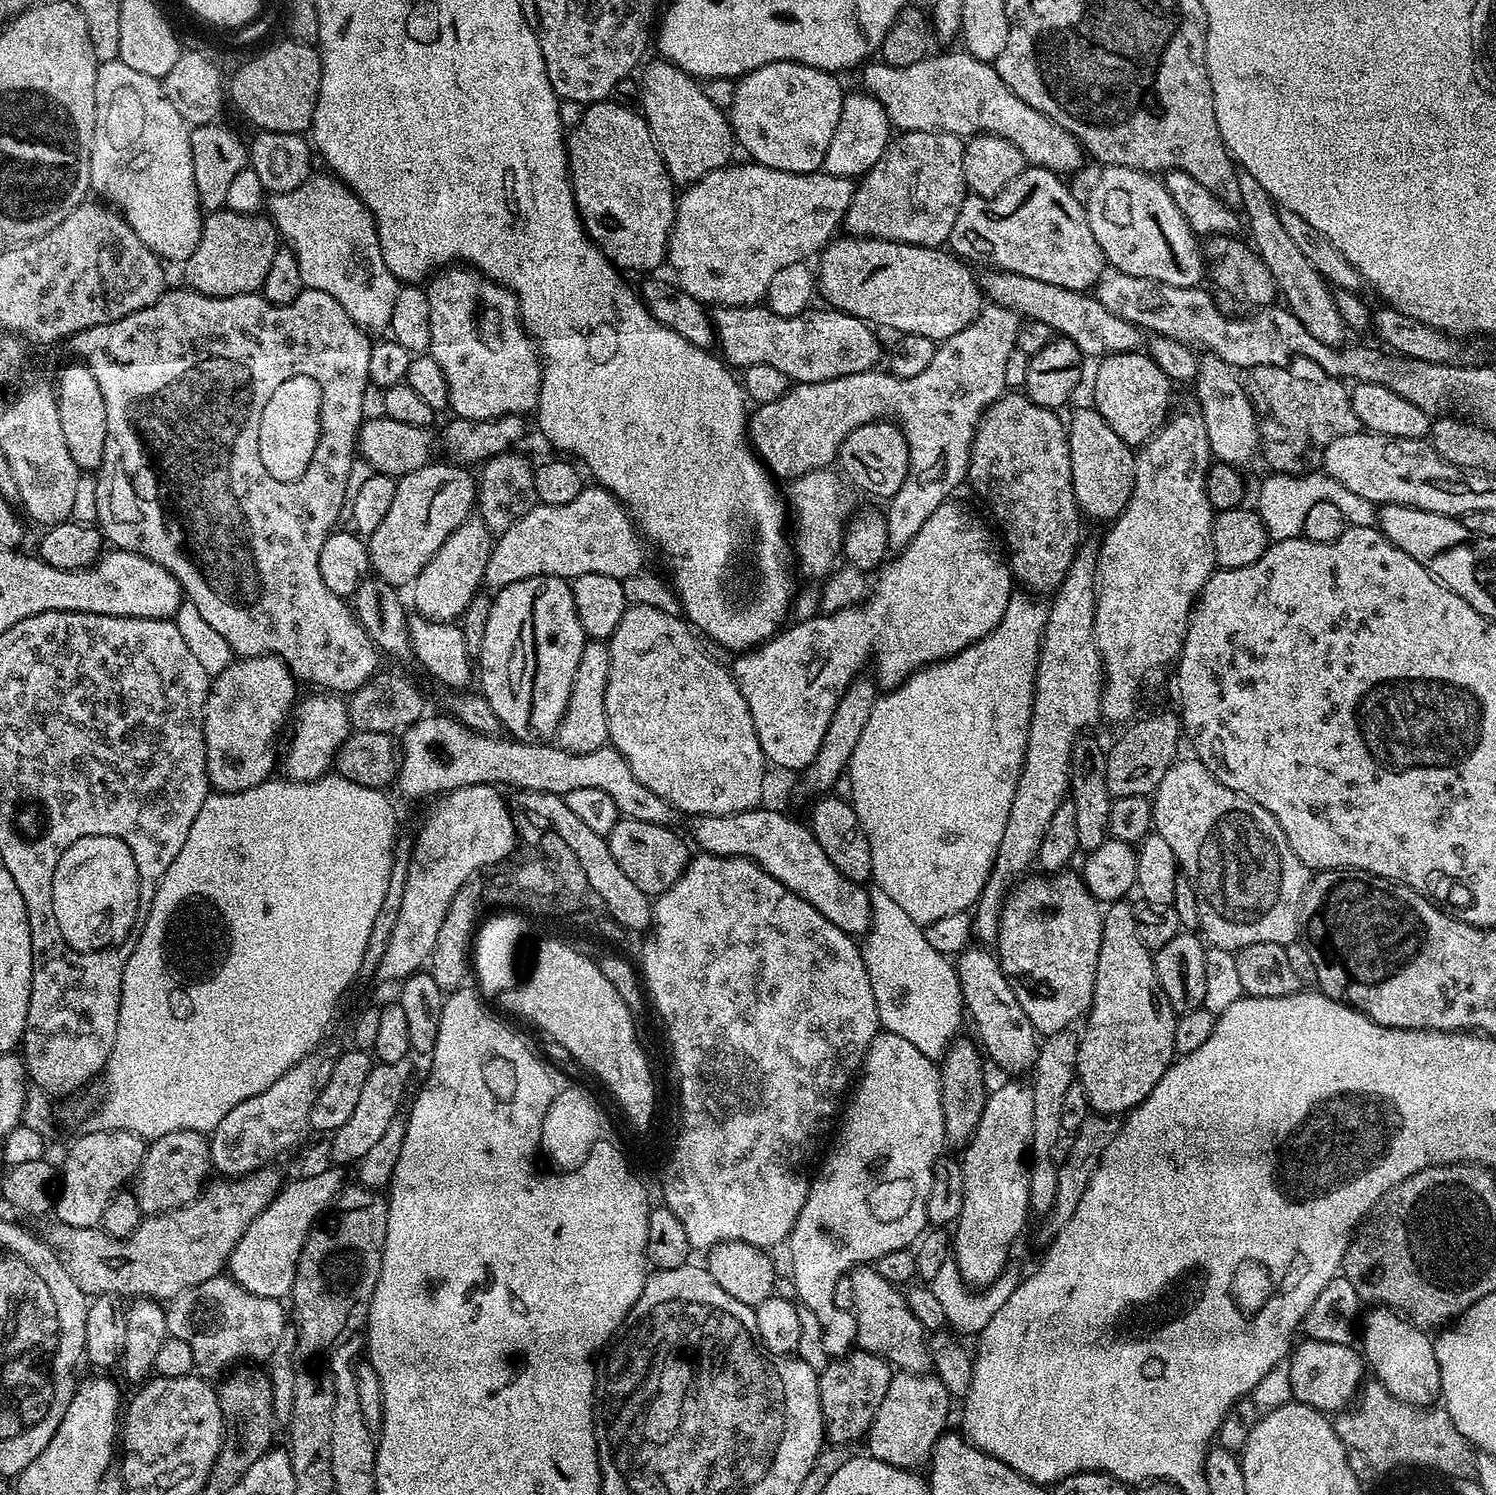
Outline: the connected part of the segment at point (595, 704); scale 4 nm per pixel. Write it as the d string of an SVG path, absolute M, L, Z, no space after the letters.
M585 639L582 658L578 658L578 670L574 670L574 686L570 690L570 702L564 711L564 721L558 733L559 747L568 752L586 754L609 743L606 722L606 682L610 678L610 654L605 641Z

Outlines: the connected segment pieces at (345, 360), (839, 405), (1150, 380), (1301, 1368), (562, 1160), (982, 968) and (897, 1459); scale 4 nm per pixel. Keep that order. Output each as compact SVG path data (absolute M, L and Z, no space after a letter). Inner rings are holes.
M179 286L179 287L180 287L180 288L176 288L176 289L174 289L174 290L173 290L173 292L172 292L172 289L171 289L171 290L165 290L165 292L163 292L163 294L162 294L162 295L161 295L161 296L160 296L160 297L159 297L159 298L158 298L158 299L156 299L156 300L155 300L155 301L154 301L154 303L152 303L152 305L151 305L151 306L149 306L149 308L143 308L143 309L142 309L142 310L138 310L138 311L137 311L137 312L135 312L135 313L134 313L134 314L126 314L126 315L125 315L125 316L123 316L123 317L122 317L122 318L118 318L118 319L117 319L117 320L115 320L115 321L114 321L114 322L106 322L106 323L105 323L105 324L103 324L103 325L102 325L102 326L90 326L90 327L89 327L89 328L87 328L87 329L86 329L86 330L82 330L82 331L81 331L81 332L76 332L76 333L74 333L74 334L73 334L73 336L71 336L71 337L70 337L70 345L71 345L71 344L72 344L72 348L73 348L73 350L74 350L74 351L76 351L76 352L77 352L77 354L78 354L78 355L80 355L80 356L77 356L77 357L80 357L80 358L82 358L82 360L83 360L83 363L85 363L85 364L87 364L87 366L88 366L88 369L89 369L89 370L90 370L90 374L94 374L94 378L98 378L98 386L99 386L99 388L100 388L100 389L101 389L101 390L102 390L102 398L106 398L106 430L107 430L107 432L106 432L106 438L107 438L107 439L108 439L108 440L107 440L107 442L106 442L106 443L105 443L105 449L104 449L104 450L103 450L103 458L102 458L102 462L101 462L101 463L100 463L100 467L98 467L98 468L97 468L97 471L96 471L96 475L95 475L95 477L96 477L96 482L95 482L95 504L96 504L96 510L97 510L97 521L96 521L96 522L97 522L97 525L98 525L98 527L99 527L99 529L100 529L100 531L101 531L101 535L102 535L102 536L103 536L103 537L104 537L104 538L105 538L105 539L106 539L106 540L107 540L107 541L108 541L108 539L109 539L109 540L110 540L110 541L111 541L111 542L112 542L112 543L113 543L113 544L111 544L111 545L112 545L112 546L113 546L113 547L114 547L114 548L115 548L115 549L118 549L118 550L119 550L119 551L123 551L123 552L130 552L130 553L138 553L138 555L139 555L139 556L144 556L144 557L148 557L148 558L150 558L150 560L151 560L151 561L154 561L154 562L156 562L156 563L158 563L158 565L160 565L160 566L162 566L162 567L163 567L163 568L165 568L165 569L166 569L166 570L170 570L170 574L174 574L174 578L175 578L175 579L176 579L176 580L177 580L177 581L178 581L178 582L179 582L179 584L180 584L180 590L181 590L181 593L183 593L183 595L184 595L184 596L185 596L185 597L186 597L186 600L187 600L187 603L190 603L190 604L193 604L193 605L194 605L194 606L198 606L198 614L202 614L202 618L206 618L206 622L207 622L207 623L209 623L209 625L210 625L210 626L211 626L211 627L213 627L213 629L214 629L214 630L218 630L218 634L222 634L222 638L226 638L226 642L227 642L227 643L228 643L228 644L229 644L229 645L230 645L230 647L232 647L232 650L233 650L233 653L235 653L235 655L236 655L236 656L237 656L237 657L240 657L240 658L243 658L243 657L245 657L245 656L279 656L279 657L280 657L280 659L281 659L281 660L283 660L283 661L284 661L284 663L285 663L285 664L287 664L287 666L288 666L288 668L289 668L289 670L290 670L290 671L291 671L291 672L292 672L292 674L293 674L293 676L295 676L295 677L296 677L296 679L297 679L297 681L300 681L300 682L304 682L304 680L309 680L309 682L310 682L310 683L312 683L312 684L321 684L321 686L322 686L322 687L324 687L324 688L321 688L321 689L324 689L324 690L327 690L327 691L328 691L328 692L329 692L329 693L332 693L332 694L351 694L351 693L353 693L353 692L357 692L357 690L358 690L358 689L360 689L360 687L361 687L361 686L363 686L363 685L364 685L364 684L365 684L365 682L367 682L367 681L368 681L368 680L371 680L371 679L372 679L372 677L373 677L373 676L375 676L375 675L376 675L376 673L377 673L377 671L378 671L378 669L379 669L379 668L380 668L380 667L381 667L381 664L380 664L380 659L382 659L382 656L381 656L381 653L380 653L380 652L379 652L379 651L378 651L378 649L377 649L377 647L376 647L376 644L375 644L375 642L373 642L373 641L372 641L372 640L371 640L371 639L370 639L370 638L369 638L369 637L368 637L368 634L367 634L367 632L366 632L366 630L365 630L365 629L364 629L364 628L363 628L363 626L362 626L362 625L361 625L361 624L360 624L360 621L358 621L358 620L357 620L357 616L356 616L356 613L355 613L355 612L354 612L354 611L353 611L353 609L352 609L352 608L351 608L351 607L349 607L349 605L348 605L348 604L347 604L347 603L345 603L345 601L344 601L344 600L343 600L343 599L341 599L341 597L338 597L338 596L336 596L336 595L334 595L334 593L333 593L333 592L331 592L331 591L330 591L330 590L326 590L326 582L322 582L322 570L318 570L318 558L319 558L319 557L320 557L320 555L321 555L321 554L322 554L322 546L323 546L323 545L324 545L324 543L325 543L325 542L326 542L326 538L327 538L327 537L328 537L328 536L329 536L329 535L330 535L330 534L331 534L331 532L332 532L332 531L333 531L333 530L334 530L334 529L335 529L335 528L336 528L336 527L337 527L337 525L339 525L339 524L336 524L336 523L338 523L338 522L339 522L339 520L340 520L340 511L342 511L342 510L343 510L343 508L344 508L344 511L345 511L345 508L346 508L346 497L347 497L347 496L348 496L348 495L349 495L349 492L350 492L350 484L349 484L349 488L348 488L348 484L347 484L347 480L348 480L348 475L350 475L350 474L351 474L351 472L352 472L352 459L354 459L354 458L355 458L355 459L357 459L357 456L358 456L358 437L359 437L359 435L360 435L360 426L361 426L361 424L363 424L363 423L364 423L364 421L365 421L365 419L366 419L366 413L364 413L364 395L366 395L366 394L367 394L367 392L368 392L368 388L369 388L369 389L370 389L370 381L369 381L369 379L368 379L368 371L369 371L369 370L370 370L370 350L371 350L371 349L372 349L372 346L373 346L373 341L372 341L372 340L371 340L371 339L370 339L370 336L369 336L369 333L367 333L367 332L365 332L365 331L364 331L364 329L362 329L362 328L359 328L359 327L358 327L358 326L357 326L357 324L356 324L356 323L355 323L355 322L354 322L354 318L350 318L350 314L346 314L346 310L345 310L345 309L344 309L344 308L343 308L343 307L342 307L342 306L338 306L338 302L334 302L334 298L330 298L330 294L322 294L322 290L314 290L314 289L313 289L313 288L305 288L305 289L304 289L304 291L303 291L303 292L300 292L300 293L299 293L299 294L298 294L298 298L294 298L294 302L290 302L290 303L289 303L289 304L271 304L271 303L270 303L270 302L269 302L269 301L268 301L268 300L267 300L267 299L266 299L266 297L264 297L264 295L262 295L262 294L257 294L257 293L255 293L255 292L243 292L243 293L242 293L242 294L238 294L238 295L237 295L237 296L207 296L207 295L206 295L206 294L202 294L202 293L201 293L201 292L194 292L194 291L192 291L192 289L191 289L191 288L189 288L189 287L187 287L187 286ZM295 376L309 376L309 377L310 377L310 378L314 378L314 379L315 379L315 380L316 380L316 381L317 381L317 382L318 382L318 386L319 386L319 387L320 387L320 389L321 389L321 390L322 390L322 410L321 410L321 411L320 411L320 441L319 441L319 442L318 442L318 446L317 446L317 447L316 447L316 449L315 449L315 450L314 450L314 454L313 454L313 455L312 455L312 461L311 461L311 462L310 462L310 466L309 466L309 467L308 467L308 469L307 469L307 470L306 470L306 474L302 474L302 478L301 478L301 479L300 479L300 480L296 480L296 481L294 481L294 482L293 482L293 484L283 484L283 483L282 483L282 482L278 482L278 478L270 478L270 474L266 474L266 466L262 466L262 458L261 458L261 457L260 457L260 455L259 455L259 454L258 454L258 422L259 422L259 421L260 421L260 419L261 419L261 418L262 418L262 410L263 410L263 409L264 409L264 407L265 407L265 406L266 406L266 402L270 402L270 394L274 394L274 390L278 390L278 386L282 386L282 382L286 382L286 378L294 378L294 377L295 377Z
M988 302L981 308L978 318L974 318L974 322L966 326L966 330L958 330L958 334L939 341L930 366L926 366L922 374L914 374L914 378L898 378L887 370L873 370L846 374L826 382L793 383L777 400L759 405L756 412L751 413L746 431L752 450L773 477L795 478L835 465L842 442L858 426L895 422L908 443L908 473L902 486L887 501L888 512L886 511L884 525L888 531L889 549L905 548L914 534L922 530L922 522L926 522L926 518L930 518L930 514L934 514L938 506L945 504L951 497L948 495L960 483L965 483L972 453L972 437L977 424L985 409L1006 392L1006 362L1016 348L1021 323L1021 317L1017 316L1013 308Z
M1143 351L1110 354L1099 361L1092 396L1096 411L1106 418L1110 430L1129 446L1143 446L1152 433L1169 419L1168 407L1172 404L1173 381Z
M1307 1338L1301 1339L1301 1341L1300 1345L1297 1343L1291 1349L1290 1357L1286 1362L1290 1370L1290 1390L1292 1391L1293 1401L1311 1408L1317 1408L1317 1410L1325 1414L1339 1414L1345 1411L1355 1401L1358 1389L1366 1380L1366 1361L1363 1355L1357 1349L1355 1352L1355 1347L1352 1344L1318 1342Z
M544 1060L541 1068L546 1070L552 1092L548 1092L548 1104L544 1107L544 1116L540 1116L536 1148L540 1148L540 1152L556 1152L556 1160L552 1160L552 1164L560 1164L560 1168L548 1168L548 1176L564 1176L583 1167L583 1163L587 1163L588 1152L603 1139L602 1118L597 1104L584 1087L564 1076L551 1061ZM578 1151L585 1152L585 1156L576 1156Z
M969 946L955 957L954 963L967 1015L976 1023L976 1032L980 1035L979 1047L989 1061L992 1059L1002 1071L1008 1072L1004 1074L1027 1073L1036 1060L1038 1033L1030 1018L1026 1018L1026 1010L1018 1006L1012 983L1000 969L999 960L987 947Z
M897 1371L893 1375L889 1388L886 1389L886 1398L882 1398L882 1406L878 1406L878 1414L874 1414L874 1422L866 1437L867 1455L895 1468L916 1470L919 1469L919 1464L927 1465L932 1447L949 1427L948 1415L952 1412L952 1404L954 1404L954 1398L948 1393L946 1386L942 1386L942 1382L935 1374Z

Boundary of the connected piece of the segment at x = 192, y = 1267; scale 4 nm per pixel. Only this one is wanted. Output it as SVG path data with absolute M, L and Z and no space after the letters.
M269 1166L245 1176L216 1178L216 1181L213 1179L185 1208L175 1208L157 1216L144 1216L134 1234L130 1234L126 1240L114 1238L99 1226L66 1226L66 1222L55 1218L47 1221L49 1224L42 1231L42 1239L56 1253L66 1274L74 1278L74 1286L78 1286L85 1297L109 1295L167 1302L182 1294L182 1290L198 1286L198 1282L206 1282L225 1271L234 1246L238 1246L238 1238L242 1238L242 1234L250 1230L250 1222L254 1222L254 1218L258 1218L258 1214L262 1214L262 1210L266 1210L266 1206L270 1206L272 1199L280 1193L282 1179L280 1180L278 1169L279 1167Z

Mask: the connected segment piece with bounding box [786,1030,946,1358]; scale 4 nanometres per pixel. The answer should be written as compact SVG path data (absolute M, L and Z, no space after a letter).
M883 1030L876 1033L851 1096L838 1120L840 1133L836 1136L836 1145L829 1150L824 1165L811 1177L808 1197L786 1241L788 1260L792 1263L790 1277L796 1287L795 1299L818 1318L818 1326L822 1326L822 1346L826 1346L829 1358L848 1355L856 1344L855 1315L834 1306L834 1286L859 1264L872 1264L882 1258L882 1254L890 1254L890 1250L915 1245L924 1235L929 1227L927 1198L932 1170L946 1148L940 1069L937 1061L926 1058L926 1054L906 1042L906 1038Z

